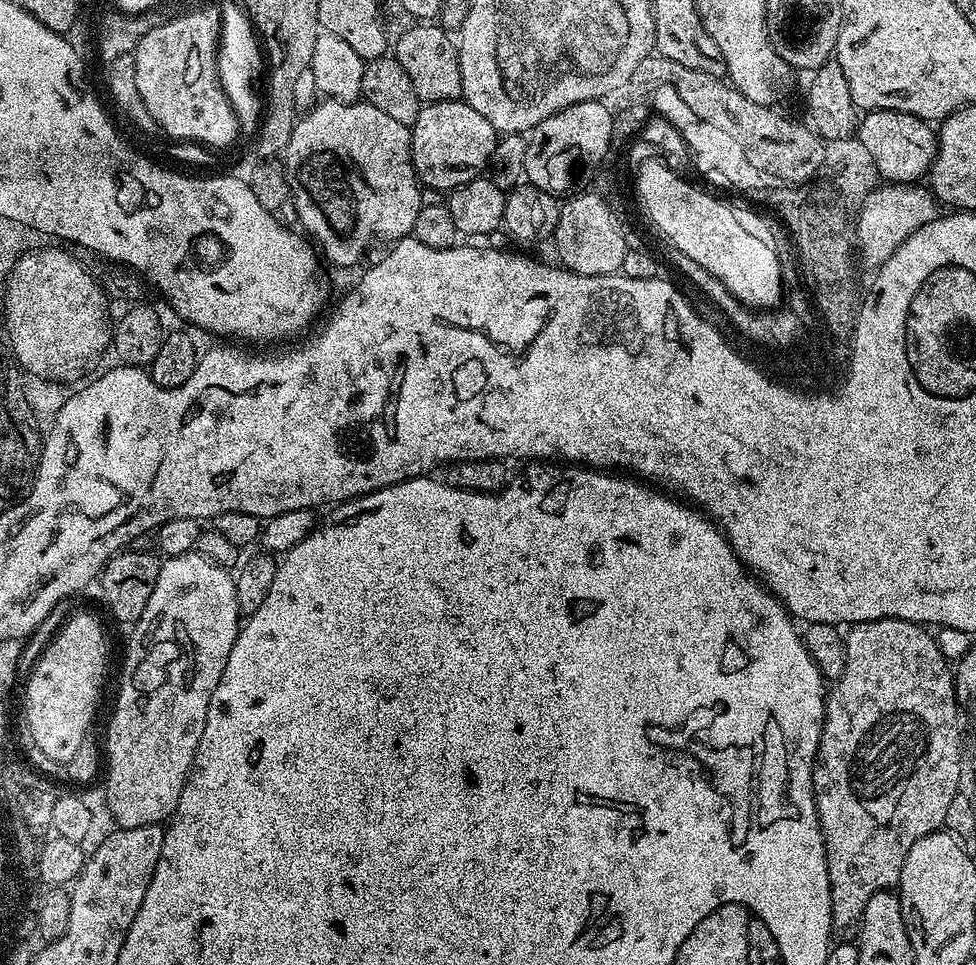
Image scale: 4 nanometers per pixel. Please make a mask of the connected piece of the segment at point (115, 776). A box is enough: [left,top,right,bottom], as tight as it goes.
[104,551,242,828]

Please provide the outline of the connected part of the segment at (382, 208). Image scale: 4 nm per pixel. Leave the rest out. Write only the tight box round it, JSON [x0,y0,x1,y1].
[282,98,422,268]

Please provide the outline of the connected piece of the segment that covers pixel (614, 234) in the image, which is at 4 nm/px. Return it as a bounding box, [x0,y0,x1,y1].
[554,194,630,276]

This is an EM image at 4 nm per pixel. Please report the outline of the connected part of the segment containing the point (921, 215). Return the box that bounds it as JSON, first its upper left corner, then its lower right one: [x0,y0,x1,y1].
[862,184,938,266]

